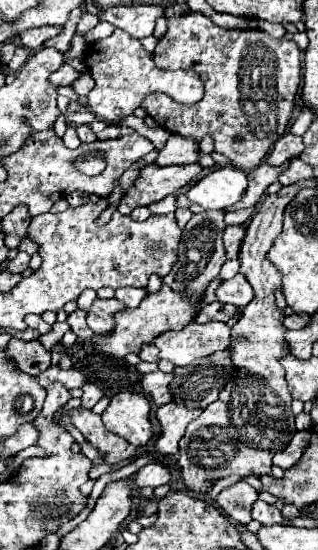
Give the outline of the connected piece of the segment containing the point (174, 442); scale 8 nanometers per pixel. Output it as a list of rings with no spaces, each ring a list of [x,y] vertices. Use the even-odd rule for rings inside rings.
[[[168,403],[158,409],[158,421],[162,425],[162,435],[158,437],[155,447],[158,452],[166,455],[174,455],[178,452],[178,443],[186,431],[186,425],[196,419],[202,413],[202,409],[186,409],[180,403]]]

